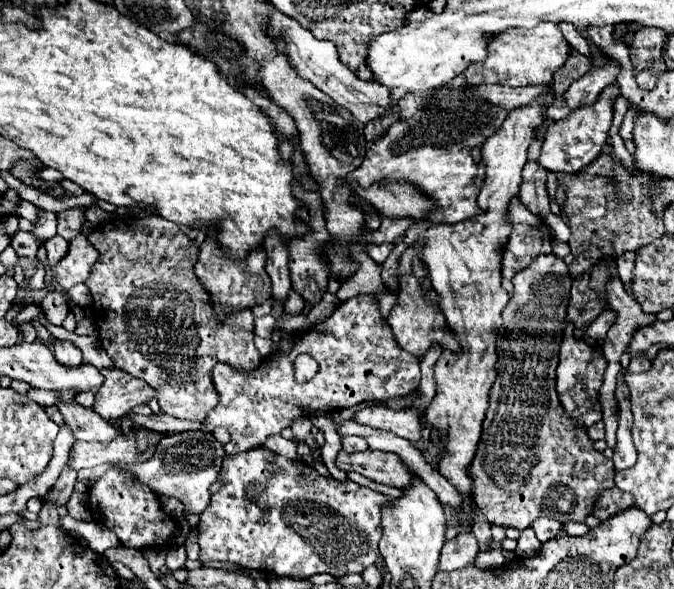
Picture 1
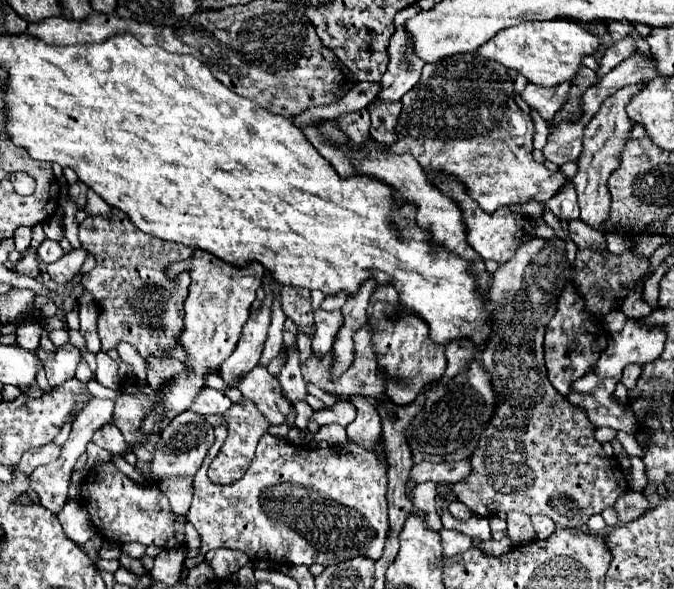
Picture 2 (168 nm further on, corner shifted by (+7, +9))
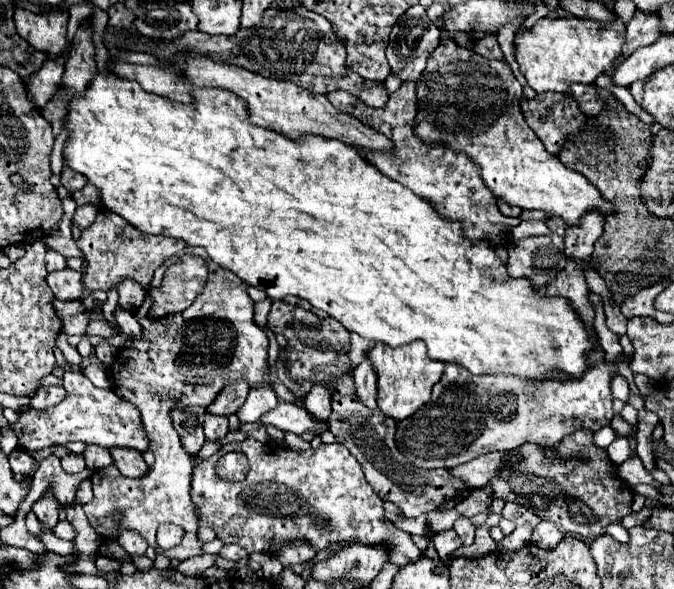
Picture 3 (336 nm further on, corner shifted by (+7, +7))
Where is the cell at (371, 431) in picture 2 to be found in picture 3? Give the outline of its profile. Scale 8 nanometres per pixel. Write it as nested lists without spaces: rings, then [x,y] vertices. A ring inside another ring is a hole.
[[[367,359],[355,367],[353,381],[355,381],[357,401],[373,411],[379,409],[377,407],[377,375],[373,373],[373,365]]]

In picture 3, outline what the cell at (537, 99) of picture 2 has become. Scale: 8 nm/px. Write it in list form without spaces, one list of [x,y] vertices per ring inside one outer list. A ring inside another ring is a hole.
[[[573,83],[573,89],[571,89],[569,97],[573,97],[573,99],[577,101],[579,109],[581,109],[585,115],[597,115],[597,113],[603,109],[603,105],[605,105],[605,103],[597,97],[593,85],[577,85],[577,83]]]

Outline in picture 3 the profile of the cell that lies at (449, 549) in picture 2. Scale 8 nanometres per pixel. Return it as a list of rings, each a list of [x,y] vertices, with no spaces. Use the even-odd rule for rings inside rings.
[[[449,529],[449,531],[441,531],[439,535],[435,535],[435,537],[433,537],[433,545],[435,545],[439,557],[441,557],[443,561],[449,561],[449,557],[451,557],[463,543],[461,543],[459,535],[457,535],[453,529]]]

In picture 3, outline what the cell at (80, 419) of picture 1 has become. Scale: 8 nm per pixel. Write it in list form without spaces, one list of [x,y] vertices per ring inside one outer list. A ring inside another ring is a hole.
[[[111,447],[109,453],[113,457],[113,463],[119,467],[119,471],[125,477],[141,477],[141,475],[145,475],[147,465],[145,465],[139,451],[129,449],[129,447]]]

